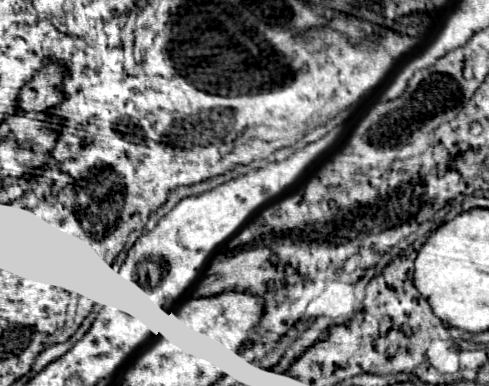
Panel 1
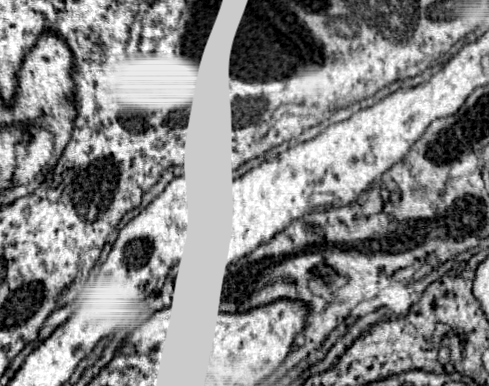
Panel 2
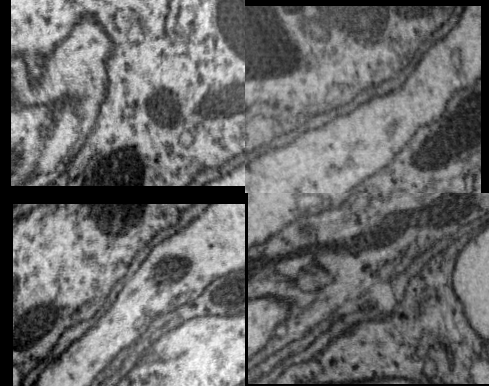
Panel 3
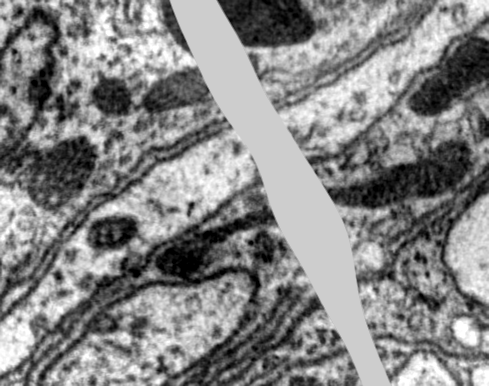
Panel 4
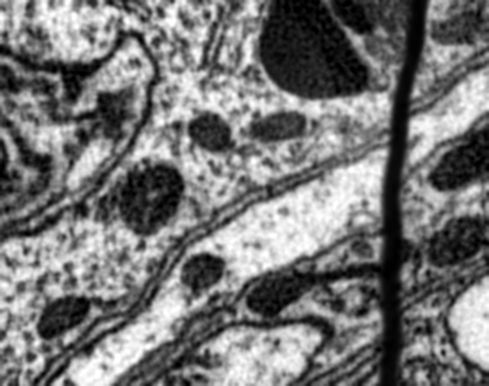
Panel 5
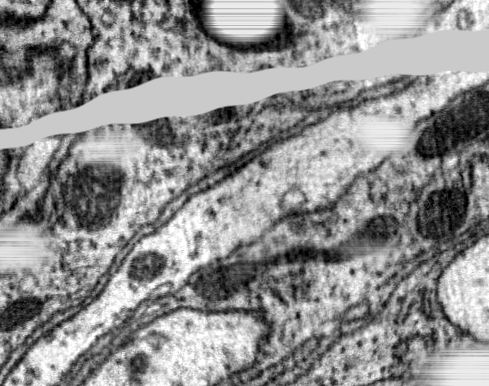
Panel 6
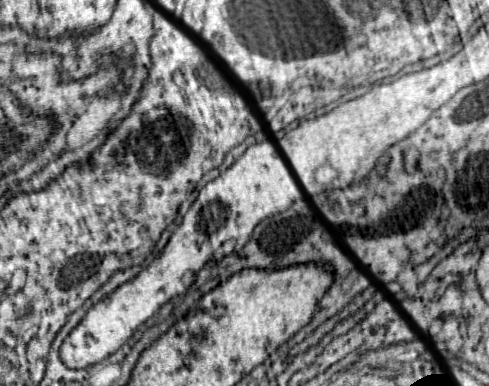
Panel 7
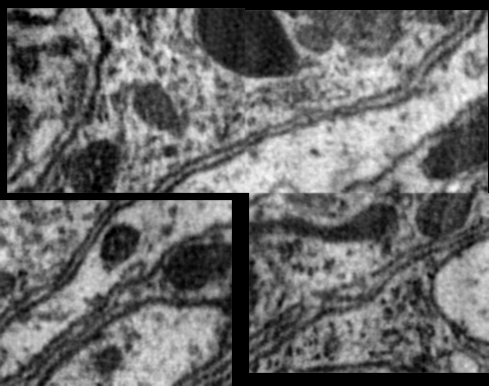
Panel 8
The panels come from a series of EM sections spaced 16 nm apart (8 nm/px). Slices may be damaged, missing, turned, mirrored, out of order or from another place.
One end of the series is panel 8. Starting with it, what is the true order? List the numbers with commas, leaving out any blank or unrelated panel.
8, 6, 7, 5, 3, 2, 4, 1

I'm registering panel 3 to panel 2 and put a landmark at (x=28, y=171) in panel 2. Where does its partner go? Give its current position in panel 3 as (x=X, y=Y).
(x=49, y=157)

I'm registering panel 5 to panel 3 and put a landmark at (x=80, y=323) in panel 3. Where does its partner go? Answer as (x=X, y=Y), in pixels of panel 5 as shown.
(x=114, y=317)

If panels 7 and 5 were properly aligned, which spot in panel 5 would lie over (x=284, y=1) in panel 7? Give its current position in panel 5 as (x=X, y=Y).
(x=309, y=38)

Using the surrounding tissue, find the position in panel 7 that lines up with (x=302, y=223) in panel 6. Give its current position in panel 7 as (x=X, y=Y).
(x=336, y=201)

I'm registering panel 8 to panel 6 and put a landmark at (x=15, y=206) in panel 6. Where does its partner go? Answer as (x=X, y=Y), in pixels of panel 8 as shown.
(x=16, y=175)

